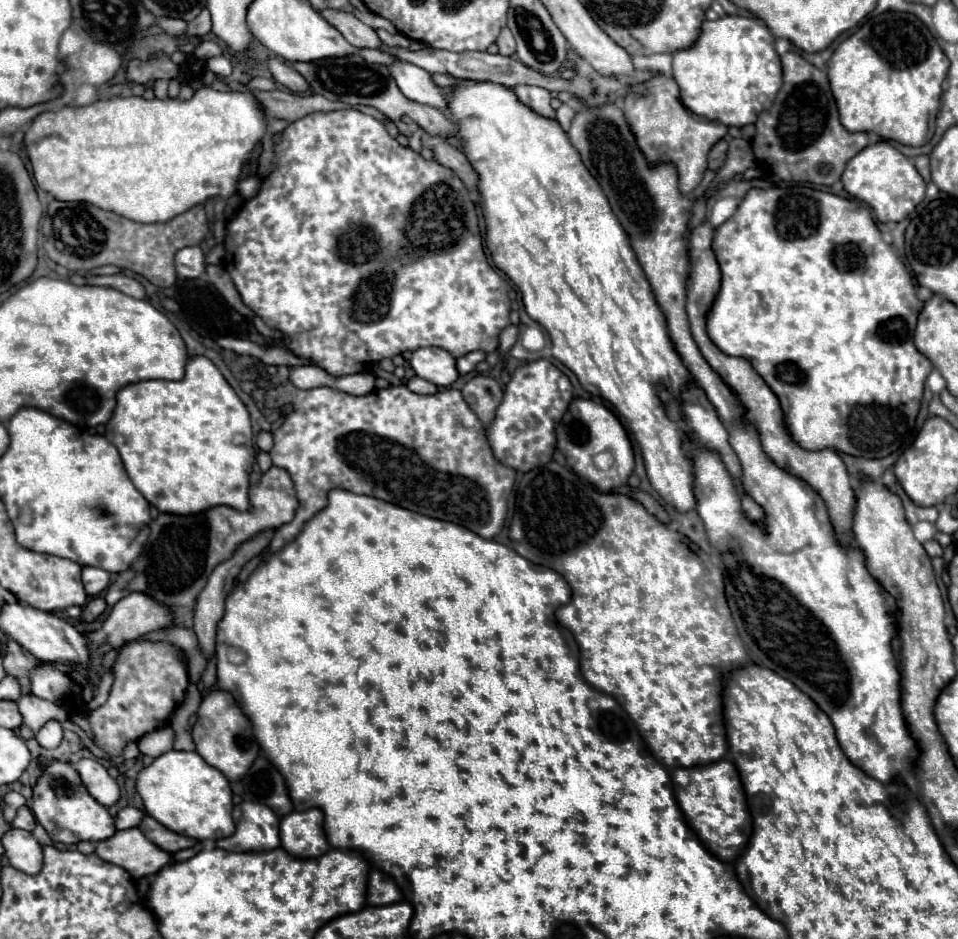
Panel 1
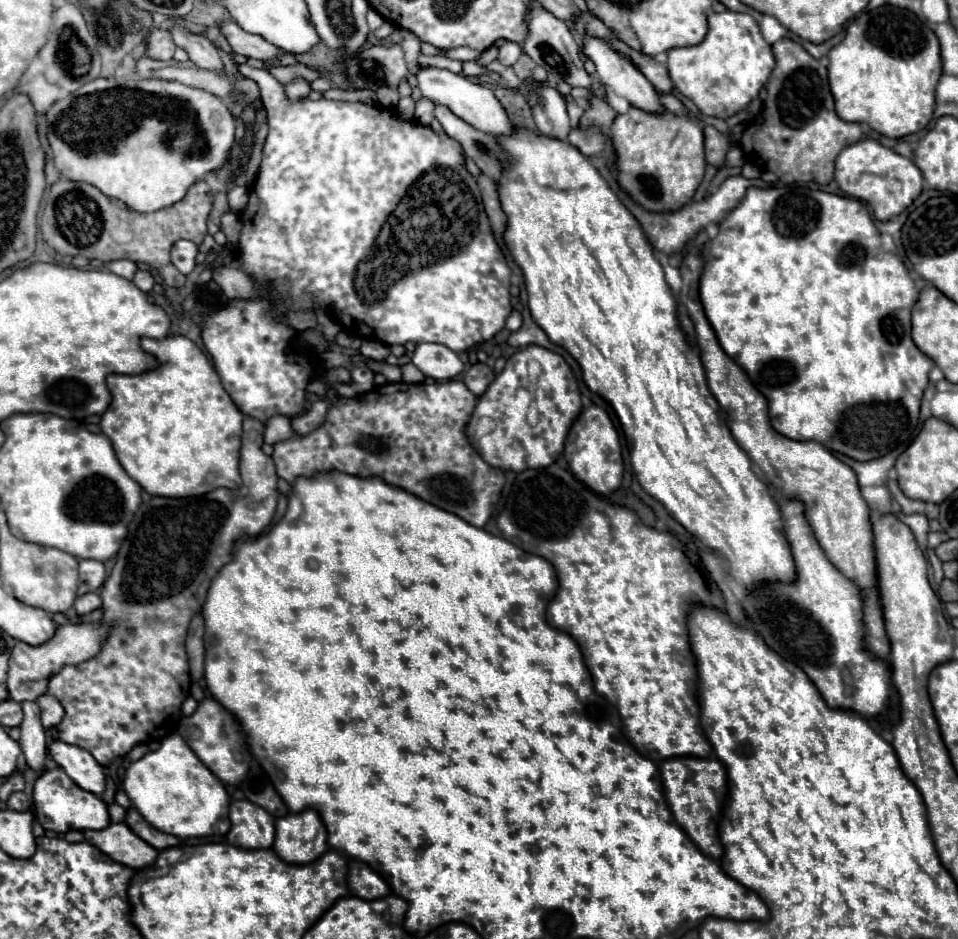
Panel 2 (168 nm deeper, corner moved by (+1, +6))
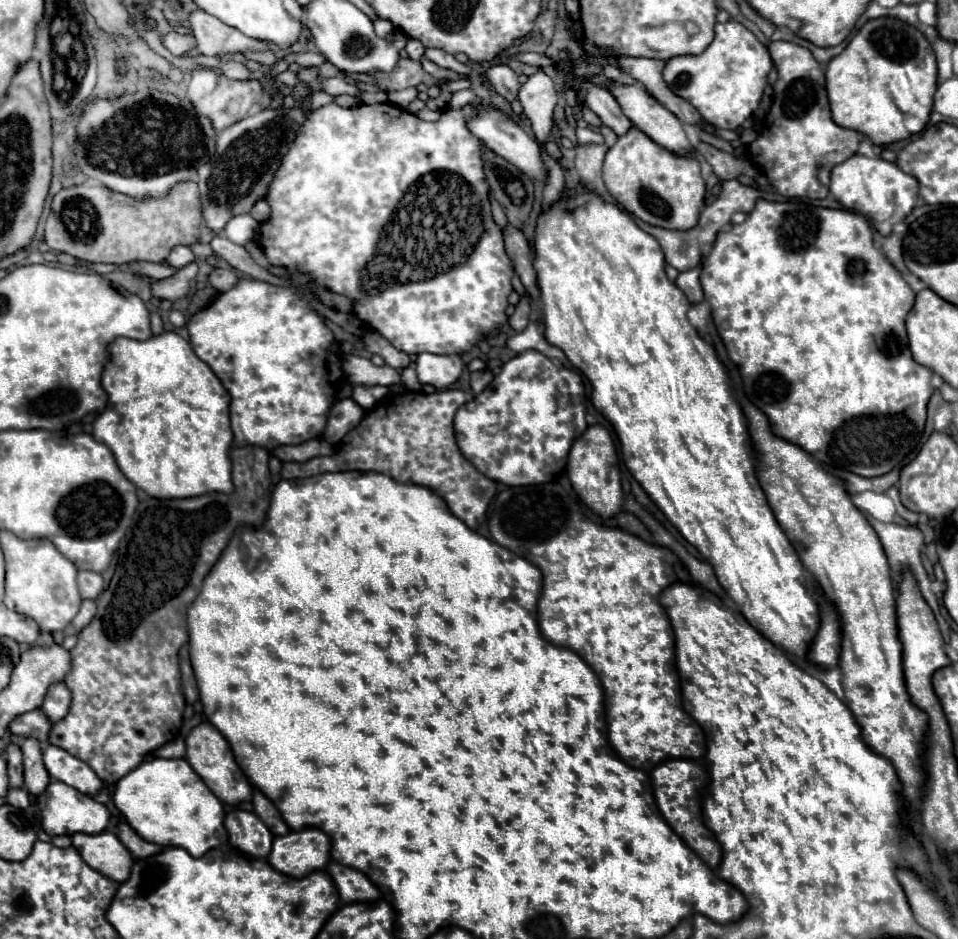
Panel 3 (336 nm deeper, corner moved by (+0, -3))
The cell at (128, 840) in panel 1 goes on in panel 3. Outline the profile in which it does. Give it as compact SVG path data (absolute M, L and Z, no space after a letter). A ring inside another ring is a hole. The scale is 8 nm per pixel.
M103 831L99 835L75 833L71 839L73 847L81 853L85 863L91 865L95 871L119 883L129 879L133 867L133 855L125 849L125 845L121 845L115 833L111 831Z

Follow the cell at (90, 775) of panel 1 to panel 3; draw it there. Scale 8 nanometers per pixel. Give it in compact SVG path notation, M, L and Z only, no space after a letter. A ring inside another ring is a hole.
M47 745L43 749L43 761L53 779L63 781L85 795L95 797L103 785L101 779L93 773L93 769L89 765L85 765L85 761L73 757L71 753L67 753L61 747Z

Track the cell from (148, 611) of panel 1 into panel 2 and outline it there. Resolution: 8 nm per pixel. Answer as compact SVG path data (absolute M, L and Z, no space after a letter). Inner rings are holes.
M102 622L64 624L64 626L58 626L56 634L40 646L30 646L26 642L16 642L16 646L12 650L12 656L10 656L10 670L8 670L8 680L6 680L10 700L28 702L28 700L36 700L38 696L42 696L48 688L48 678L52 674L60 672L62 666L82 664L84 660L94 658L100 652L102 642L106 640L108 632L110 632L110 628L104 626Z

